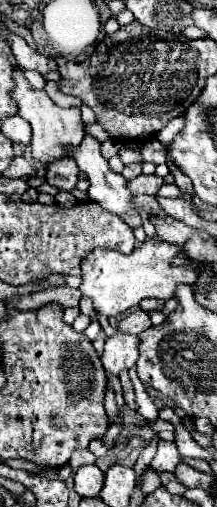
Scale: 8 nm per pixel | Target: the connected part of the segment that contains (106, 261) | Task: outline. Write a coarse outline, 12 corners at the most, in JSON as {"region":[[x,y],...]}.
{"region":[[160,236],[132,254],[92,250],[82,296],[118,316],[144,298],[170,300],[200,270]]}

